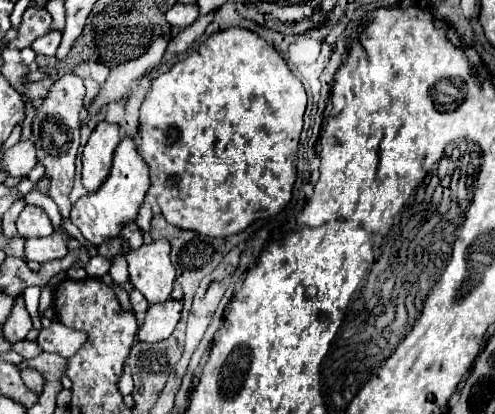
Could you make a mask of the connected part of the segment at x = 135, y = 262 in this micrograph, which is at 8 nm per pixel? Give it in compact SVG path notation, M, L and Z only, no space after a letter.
M146 240L138 250L126 256L130 282L144 294L150 304L170 298L176 270L170 262L168 240Z

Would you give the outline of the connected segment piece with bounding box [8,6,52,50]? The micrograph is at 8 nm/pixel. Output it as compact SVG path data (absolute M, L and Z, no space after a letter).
M28 6L22 16L22 24L18 28L18 38L12 40L8 44L8 48L24 50L24 48L32 46L32 42L36 38L50 32L50 24L52 24L52 18L50 18L48 10L44 10L40 6Z

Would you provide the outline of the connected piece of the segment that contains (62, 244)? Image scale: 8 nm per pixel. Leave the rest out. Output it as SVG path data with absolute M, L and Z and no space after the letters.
M56 228L46 238L28 238L24 246L24 260L44 264L48 260L64 258L68 254L70 240L74 240L74 236L64 228Z

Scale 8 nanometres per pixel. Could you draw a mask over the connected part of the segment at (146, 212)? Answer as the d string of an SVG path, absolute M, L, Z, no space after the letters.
M144 202L142 208L138 210L136 224L142 228L142 232L148 232L150 230L150 220L152 220L152 208L150 208L150 202Z

